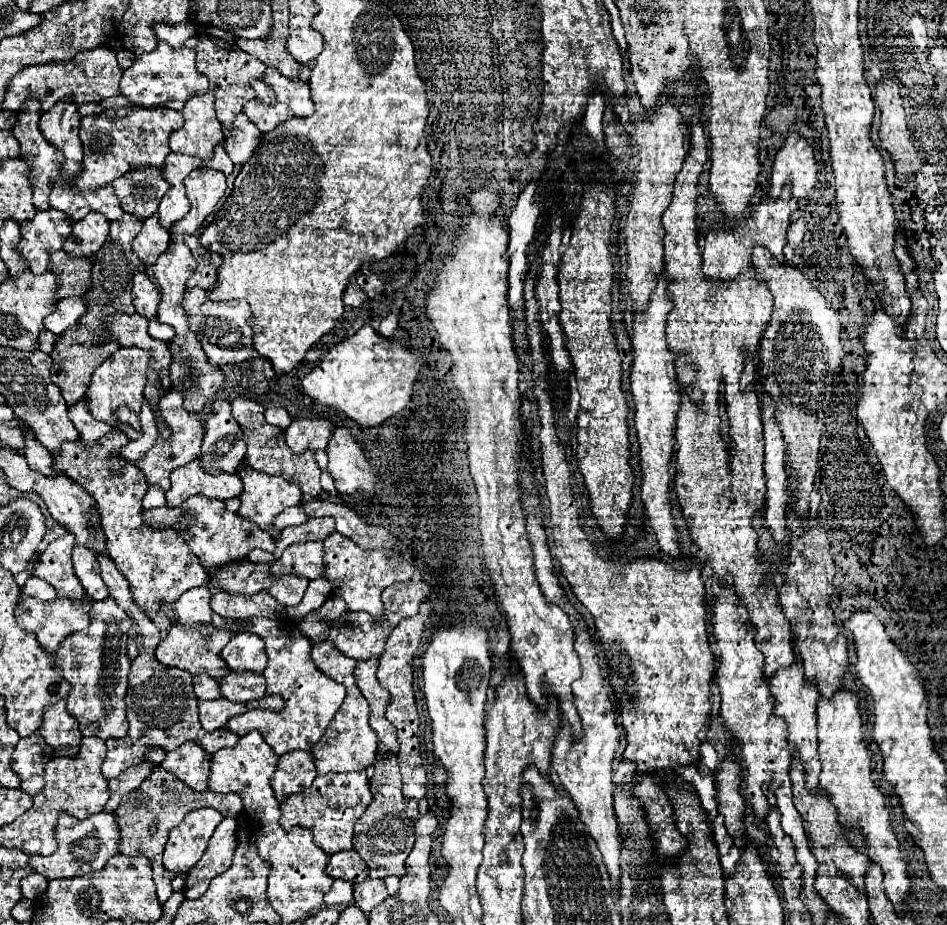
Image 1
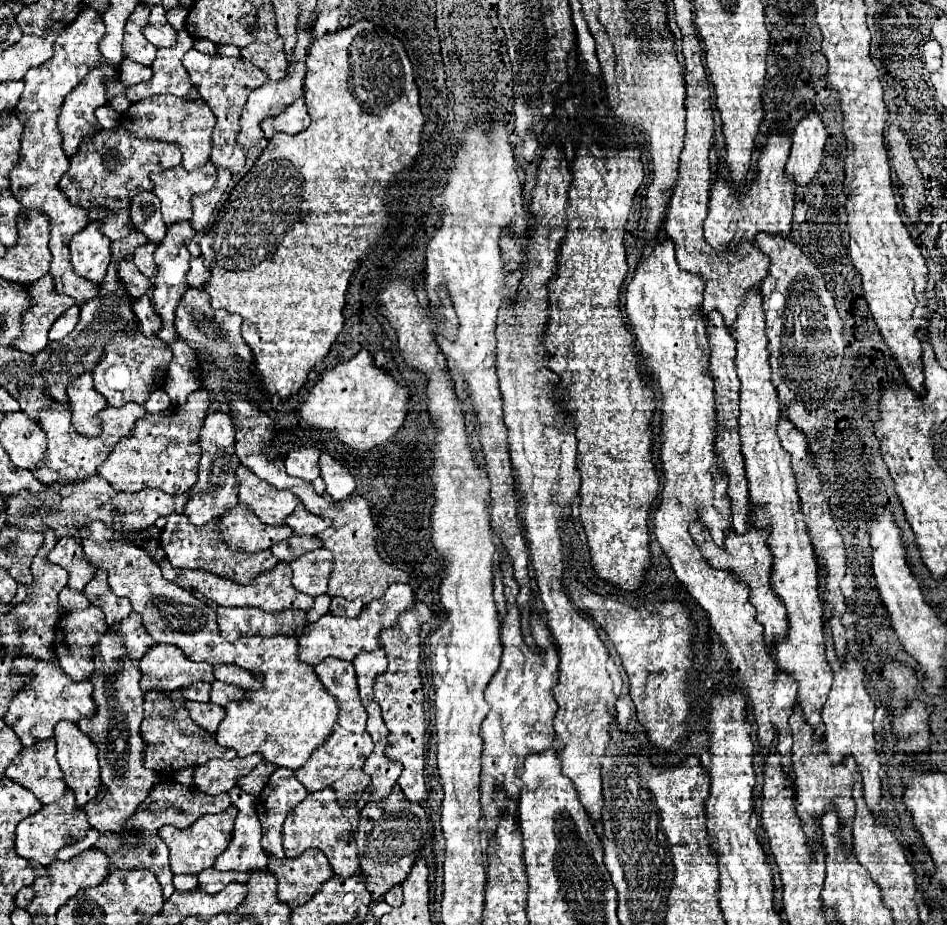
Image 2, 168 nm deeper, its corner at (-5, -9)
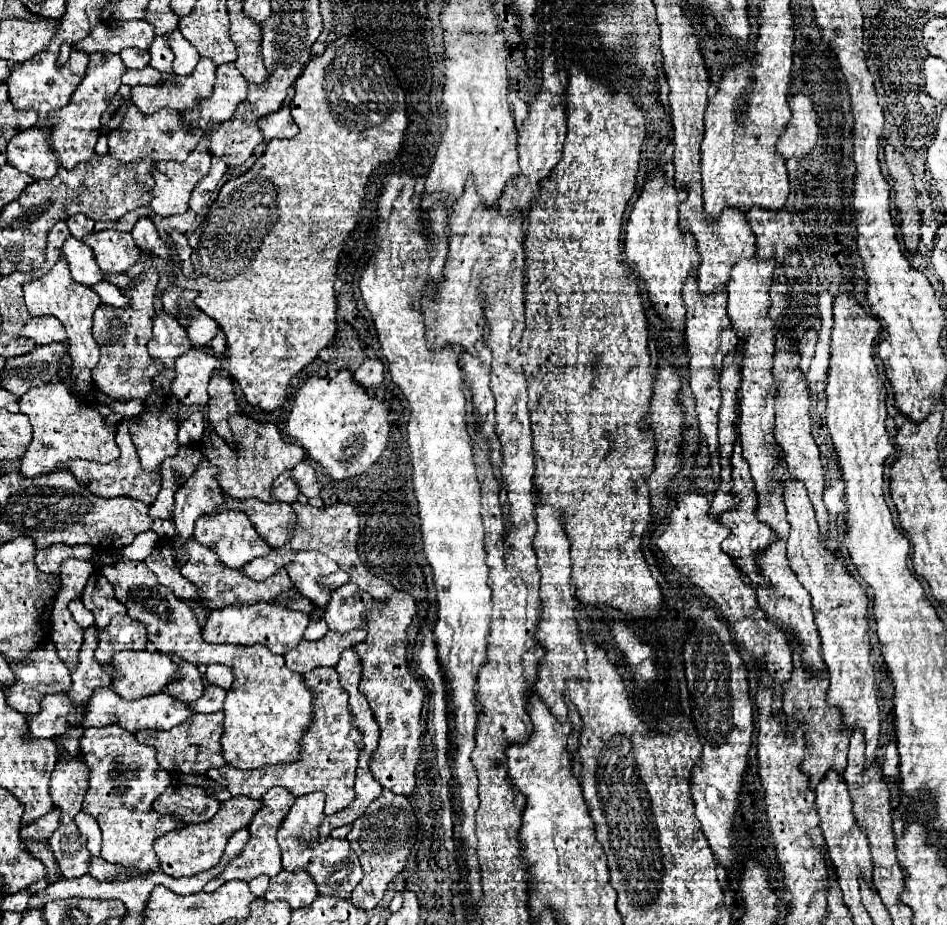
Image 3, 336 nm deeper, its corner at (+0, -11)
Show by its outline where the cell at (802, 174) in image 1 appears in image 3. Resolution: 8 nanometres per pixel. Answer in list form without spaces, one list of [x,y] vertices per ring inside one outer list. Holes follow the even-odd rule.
[[[803,93],[789,97],[787,103],[789,103],[793,117],[777,141],[777,151],[785,159],[789,157],[801,159],[817,143],[817,115],[815,115],[811,99]]]

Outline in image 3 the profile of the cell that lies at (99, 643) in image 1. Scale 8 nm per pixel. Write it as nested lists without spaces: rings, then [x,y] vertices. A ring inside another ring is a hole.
[[[109,725],[87,729],[81,739],[81,751],[83,761],[91,771],[83,813],[99,823],[103,833],[101,857],[109,863],[133,867],[141,873],[159,871],[161,863],[153,851],[153,841],[187,827],[187,823],[181,817],[153,811],[153,801],[171,783],[171,775],[155,761],[153,747],[141,745],[129,731],[121,731],[121,727]]]

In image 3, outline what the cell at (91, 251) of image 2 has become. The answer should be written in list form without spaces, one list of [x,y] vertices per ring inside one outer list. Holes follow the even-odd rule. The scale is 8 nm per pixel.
[[[69,237],[63,245],[63,259],[69,265],[71,277],[81,285],[95,285],[101,281],[101,269],[93,259],[91,247],[85,247],[79,239]]]

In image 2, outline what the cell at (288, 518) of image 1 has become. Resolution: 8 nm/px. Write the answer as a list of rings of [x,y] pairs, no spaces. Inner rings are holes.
[[[236,505],[220,517],[220,533],[232,549],[256,553],[262,549],[270,549],[274,543],[290,537],[294,531],[288,525],[262,525],[246,509],[246,505]]]

